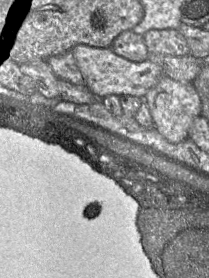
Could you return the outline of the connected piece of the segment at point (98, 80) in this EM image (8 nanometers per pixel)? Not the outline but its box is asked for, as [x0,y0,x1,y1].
[72,44,163,99]

